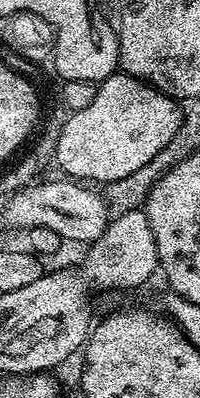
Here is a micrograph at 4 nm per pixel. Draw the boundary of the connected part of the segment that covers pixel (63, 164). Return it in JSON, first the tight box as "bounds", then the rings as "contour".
{"bounds":[54,71,183,183],"contour":[[[121,71],[115,72],[113,77],[107,77],[105,81],[98,85],[96,91],[96,99],[92,99],[92,103],[88,107],[84,107],[84,111],[76,111],[69,114],[65,119],[66,122],[61,122],[58,131],[58,145],[54,149],[56,165],[63,169],[65,176],[70,179],[77,179],[82,183],[94,183],[90,181],[99,181],[105,183],[107,181],[115,181],[116,179],[124,179],[124,175],[132,175],[132,171],[140,171],[140,167],[144,167],[144,163],[152,163],[152,159],[156,159],[156,155],[160,155],[160,151],[164,151],[164,147],[168,147],[168,143],[172,143],[172,135],[176,135],[176,131],[180,131],[180,123],[182,122],[183,110],[178,109],[179,102],[175,98],[169,97],[166,93],[162,93],[155,89],[153,85],[129,77],[127,73]]]}

